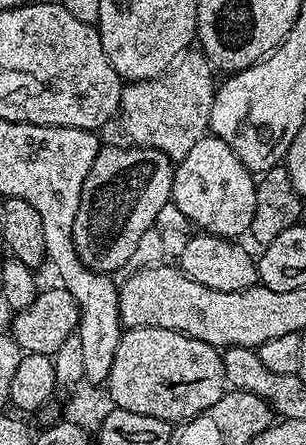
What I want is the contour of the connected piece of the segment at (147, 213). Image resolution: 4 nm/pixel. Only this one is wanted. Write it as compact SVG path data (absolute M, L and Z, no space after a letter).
M104 144L100 148L83 184L77 219L73 223L77 255L95 273L115 275L130 257L134 258L141 235L153 228L157 211L171 200L173 161L160 150L126 144Z

